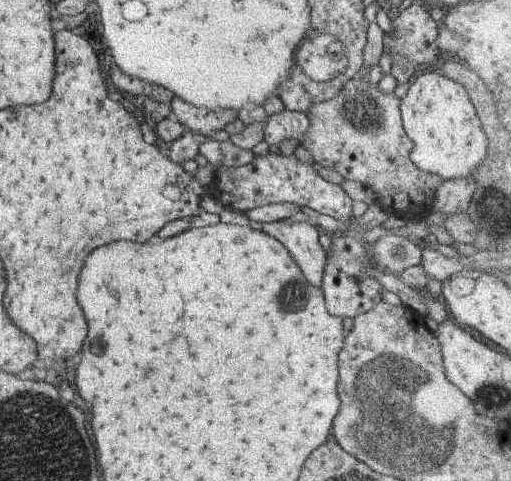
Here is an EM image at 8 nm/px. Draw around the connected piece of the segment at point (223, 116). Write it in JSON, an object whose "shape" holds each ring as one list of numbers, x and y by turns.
{"shape":[[172,96,170,107,172,117,176,117,185,128,206,138,211,135,212,131,223,129,224,123,228,123,228,119,236,118,236,110,218,109,217,111,197,108,176,96]]}

